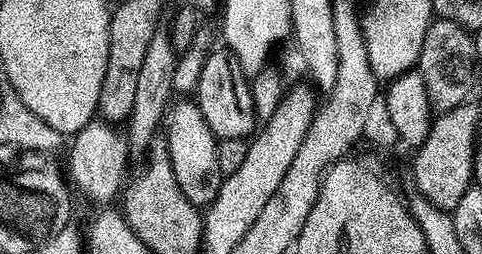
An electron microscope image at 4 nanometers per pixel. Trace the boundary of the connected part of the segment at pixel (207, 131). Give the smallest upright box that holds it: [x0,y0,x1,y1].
[167,100,223,208]

